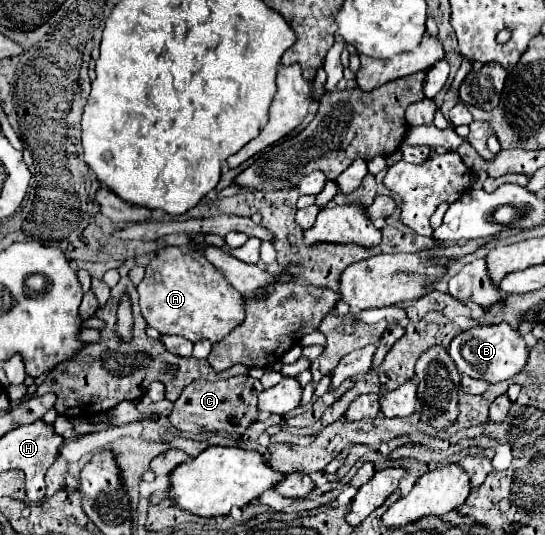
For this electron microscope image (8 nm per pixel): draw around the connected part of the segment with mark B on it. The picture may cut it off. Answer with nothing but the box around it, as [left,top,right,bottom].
[448,323,528,383]

